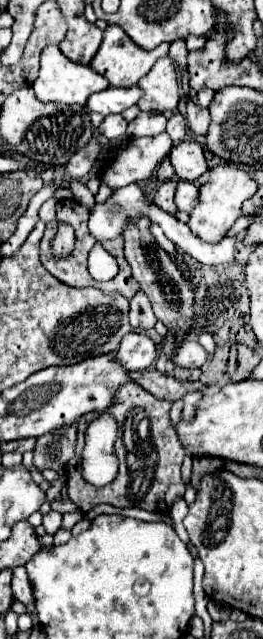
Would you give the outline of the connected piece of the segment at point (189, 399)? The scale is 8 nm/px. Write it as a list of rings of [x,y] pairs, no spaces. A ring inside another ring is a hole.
[[[190,392],[184,396],[184,410],[182,410],[184,420],[190,420],[190,416],[194,414],[194,404],[198,398],[202,398],[202,392]]]

